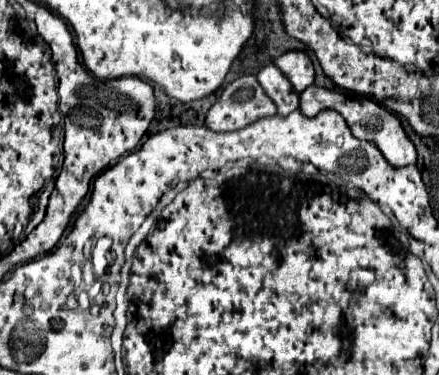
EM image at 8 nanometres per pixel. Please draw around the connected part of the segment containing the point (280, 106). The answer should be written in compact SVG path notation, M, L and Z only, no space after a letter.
M267 64L257 74L257 80L267 92L267 96L277 104L277 112L281 116L287 116L293 110L297 110L299 92L293 92L293 86L289 84L289 80L285 80L285 74L279 68L275 68L275 64Z

